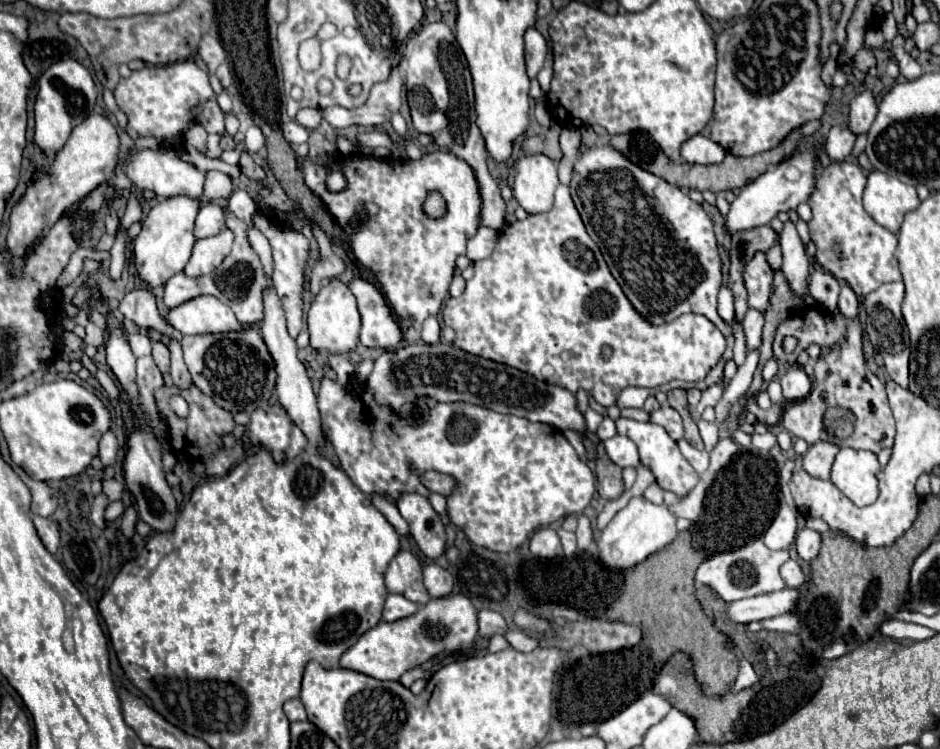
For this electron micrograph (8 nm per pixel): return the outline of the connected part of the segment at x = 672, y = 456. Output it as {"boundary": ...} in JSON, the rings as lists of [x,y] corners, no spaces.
{"boundary":[[[620,416],[616,420],[616,428],[618,428],[618,434],[628,436],[638,446],[640,462],[654,474],[654,478],[656,478],[656,482],[662,490],[670,490],[674,494],[684,496],[696,486],[698,474],[694,472],[690,462],[680,454],[678,444],[668,436],[668,432],[662,426],[652,424],[652,422],[638,422],[638,420],[630,420],[630,418]]]}

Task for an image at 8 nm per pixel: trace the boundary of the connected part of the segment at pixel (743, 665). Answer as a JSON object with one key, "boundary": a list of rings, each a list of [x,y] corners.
{"boundary":[[[740,658],[740,672],[738,672],[732,690],[734,690],[734,692],[740,692],[740,690],[744,690],[744,688],[750,688],[756,680],[758,680],[758,676],[754,674],[751,663],[744,658]]]}

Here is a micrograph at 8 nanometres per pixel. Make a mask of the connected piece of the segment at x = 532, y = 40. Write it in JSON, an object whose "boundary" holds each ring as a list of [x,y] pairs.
{"boundary":[[[530,28],[524,34],[524,42],[526,42],[524,54],[526,54],[528,78],[536,78],[538,70],[544,66],[544,60],[546,60],[546,54],[548,54],[548,44],[546,44],[544,36],[536,28]]]}

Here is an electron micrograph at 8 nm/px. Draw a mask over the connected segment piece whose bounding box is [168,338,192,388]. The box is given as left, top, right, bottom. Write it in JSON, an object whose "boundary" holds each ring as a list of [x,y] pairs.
{"boundary":[[[168,340],[168,350],[172,354],[172,366],[170,366],[170,374],[172,374],[172,380],[176,386],[180,388],[188,388],[192,384],[192,378],[190,378],[190,372],[184,364],[184,358],[182,358],[182,348],[180,348],[180,342],[178,340]]]}

